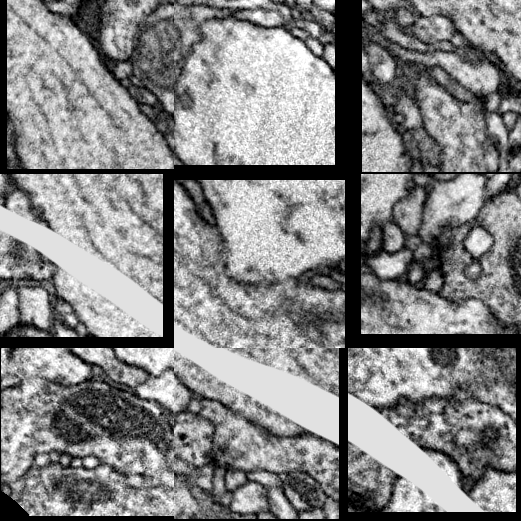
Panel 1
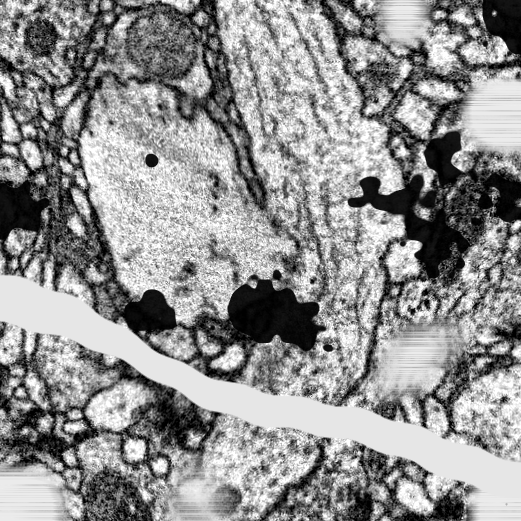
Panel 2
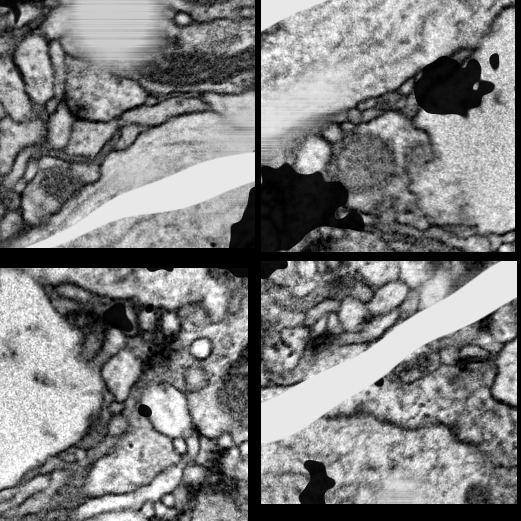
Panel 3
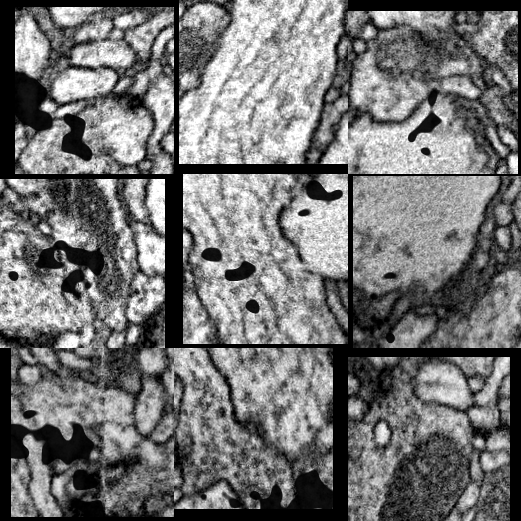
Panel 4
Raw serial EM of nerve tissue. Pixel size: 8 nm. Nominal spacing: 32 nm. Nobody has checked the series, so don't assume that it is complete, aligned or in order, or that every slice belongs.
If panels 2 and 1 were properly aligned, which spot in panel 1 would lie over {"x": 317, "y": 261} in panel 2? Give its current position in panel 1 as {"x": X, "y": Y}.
{"x": 232, "y": 303}

